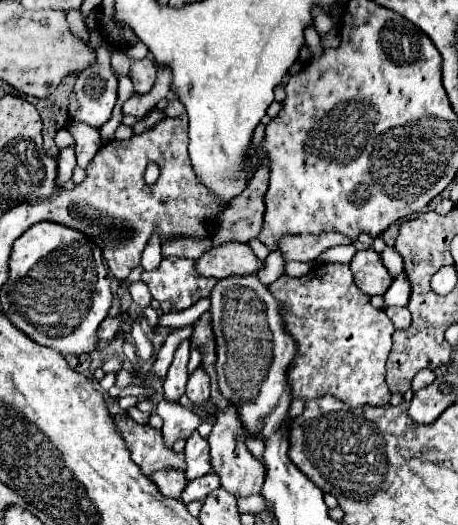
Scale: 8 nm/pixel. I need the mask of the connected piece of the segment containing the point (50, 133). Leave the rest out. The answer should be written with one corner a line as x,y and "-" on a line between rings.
67,75
63,77
61,85
57,87
57,91
45,99
37,99
37,111
41,113
41,119
43,119
43,149
49,157
57,159
59,155
59,149
53,141
55,133
59,129
63,129
69,121
57,121
61,117
61,113
65,115
67,113
67,107
69,107
69,95
71,95
71,89
75,85
75,75

